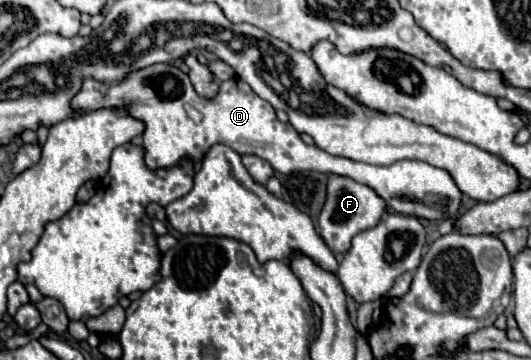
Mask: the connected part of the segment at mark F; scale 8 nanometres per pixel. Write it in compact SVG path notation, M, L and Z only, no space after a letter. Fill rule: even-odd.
M330 176L326 204L318 216L318 234L334 254L344 254L358 232L374 228L380 222L384 210L386 204L382 204L382 198L372 188L366 188L346 176Z

